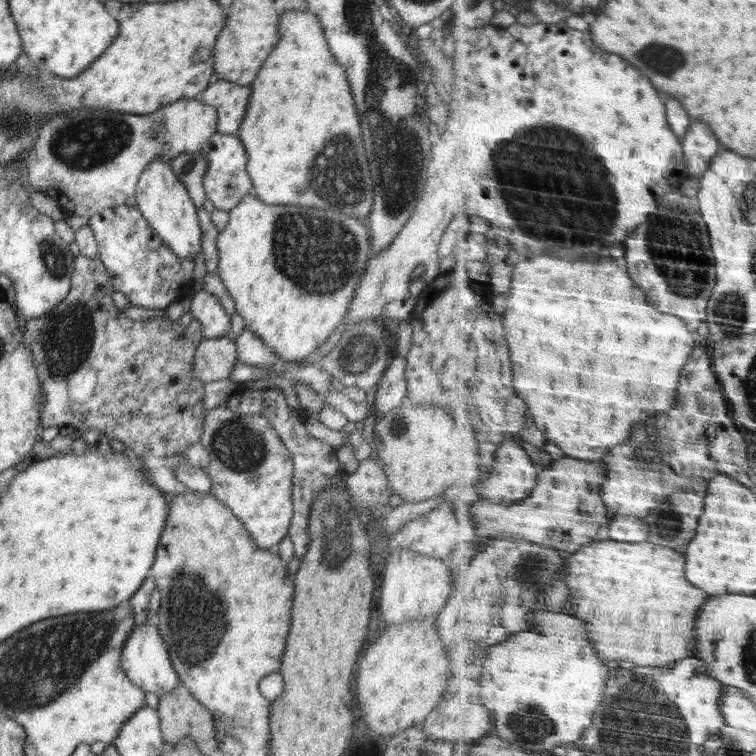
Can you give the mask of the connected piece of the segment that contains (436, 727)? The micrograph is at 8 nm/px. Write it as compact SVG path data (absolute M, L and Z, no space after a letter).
M456 678L450 682L443 694L442 702L426 716L420 725L428 736L446 742L460 742L460 740L472 740L472 738L484 738L492 730L492 712L478 700L478 694L483 694L478 682L460 682L466 678Z

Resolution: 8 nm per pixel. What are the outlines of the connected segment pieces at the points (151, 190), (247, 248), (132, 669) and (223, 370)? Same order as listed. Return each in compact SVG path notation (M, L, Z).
M153 160L146 165L139 176L135 195L140 213L165 245L178 258L195 258L203 241L197 208L190 200L187 188L174 174L170 162Z
M254 194L244 195L228 214L228 224L215 240L217 273L234 299L235 312L282 360L300 362L343 324L358 281L366 270L368 259L374 255L368 238L369 228L365 221L340 212L266 204Z
M147 623L134 625L132 632L128 635L121 650L121 667L124 669L125 675L136 686L145 692L154 693L158 697L166 692L174 692L173 690L181 684L173 669L167 644L159 636L157 627Z
M228 336L206 339L197 346L193 372L202 382L229 379L237 359L235 342Z

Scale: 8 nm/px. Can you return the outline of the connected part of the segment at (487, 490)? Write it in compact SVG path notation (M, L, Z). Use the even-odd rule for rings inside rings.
M515 440L514 442L506 442L506 444L502 444L502 448L500 448L498 454L496 454L494 468L496 468L496 470L494 470L494 474L491 474L487 478L488 480L480 481L478 486L474 486L474 488L478 488L478 492L480 492L480 494L476 494L480 499L488 500L494 504L510 505L511 503L518 503L528 499L538 487L540 480L539 468L533 461L533 458L530 457L530 454L518 444L518 442L515 442Z

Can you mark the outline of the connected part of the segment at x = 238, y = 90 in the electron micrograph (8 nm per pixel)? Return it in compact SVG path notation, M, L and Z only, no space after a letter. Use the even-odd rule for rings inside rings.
M220 79L208 85L196 99L217 110L218 133L236 135L242 124L250 93L248 85L242 86Z

